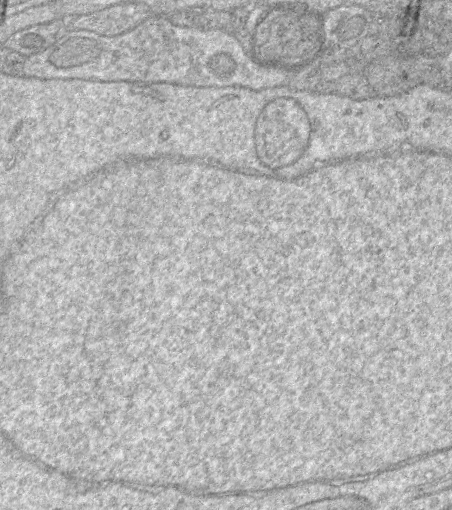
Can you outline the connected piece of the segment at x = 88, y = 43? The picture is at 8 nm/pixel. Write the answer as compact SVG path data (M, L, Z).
M167 16L150 17L134 29L116 36L104 36L88 30L70 29L56 43L40 53L26 57L23 74L39 79L82 79L101 82L128 81L172 83L193 87L241 86L264 90L286 86L289 74L256 64L234 37L221 29L205 30L173 25Z

